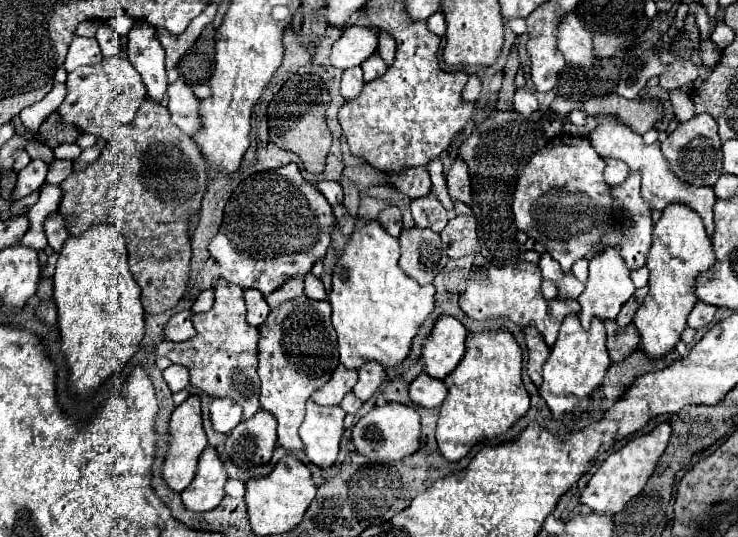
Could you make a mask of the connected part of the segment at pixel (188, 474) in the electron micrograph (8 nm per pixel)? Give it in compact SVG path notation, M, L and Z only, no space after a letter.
M189 396L181 406L175 408L175 412L171 414L171 420L169 420L169 436L171 436L169 450L165 454L165 464L163 464L161 474L163 474L163 478L171 490L183 492L195 476L201 452L207 448L207 436L205 436L203 422L201 422L201 400L199 400L199 396Z

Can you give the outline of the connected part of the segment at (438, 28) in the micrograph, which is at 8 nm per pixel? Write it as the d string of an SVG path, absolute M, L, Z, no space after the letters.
M435 12L435 14L427 20L427 26L429 26L431 32L435 32L435 34L439 34L439 36L445 36L447 26L445 26L445 16L443 16L441 12Z

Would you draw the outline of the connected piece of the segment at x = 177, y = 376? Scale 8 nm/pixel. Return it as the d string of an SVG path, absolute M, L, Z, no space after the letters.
M173 364L163 372L163 378L169 384L171 392L179 392L179 390L187 388L187 384L189 384L189 370L185 370L183 366Z

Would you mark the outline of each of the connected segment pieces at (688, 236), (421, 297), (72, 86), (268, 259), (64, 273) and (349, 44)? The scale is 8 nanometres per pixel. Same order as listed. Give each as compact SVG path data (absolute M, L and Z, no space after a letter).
M667 206L653 228L653 242L647 254L645 266L649 268L649 294L633 318L641 336L641 348L649 358L663 358L675 350L681 332L687 328L687 316L699 300L695 294L695 278L699 278L701 272L707 272L713 262L715 254L703 220L689 206Z
M373 220L351 234L351 240L335 264L333 270L333 290L329 302L333 308L333 328L339 342L339 360L345 368L359 370L363 364L377 360L383 368L397 368L409 354L411 342L427 316L435 310L435 286L421 286L397 266L399 242L385 232L385 228Z
M117 54L113 58L103 60L101 64L81 66L73 70L67 78L67 96L59 104L57 114L63 122L75 124L101 140L109 140L113 138L117 126L129 124L135 118L145 98L147 90L141 82L141 76L135 72L135 68L127 62L125 56Z
M287 164L277 170L257 172L239 182L239 186L233 190L225 206L223 224L209 242L209 252L221 266L223 280L241 286L243 290L255 288L267 296L273 290L281 288L291 278L305 278L311 266L327 254L333 226L335 226L335 216L331 204L313 184L309 184L301 176L297 164Z
M93 226L77 238L69 238L59 254L53 276L53 298L57 302L57 324L61 332L61 350L69 366L69 390L75 398L91 398L93 392L113 374L121 372L131 356L139 350L145 334L143 306L139 300L139 284L129 272L127 246L117 226Z
M351 26L333 44L329 62L339 70L347 70L353 66L361 66L375 52L377 52L377 32L363 26Z

